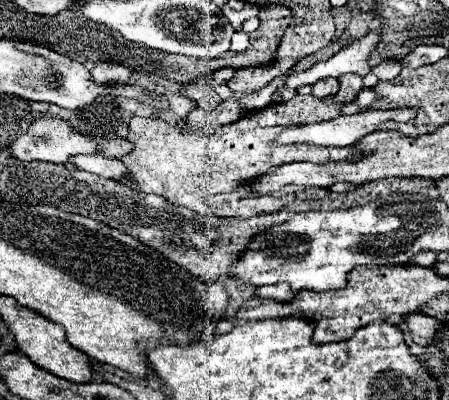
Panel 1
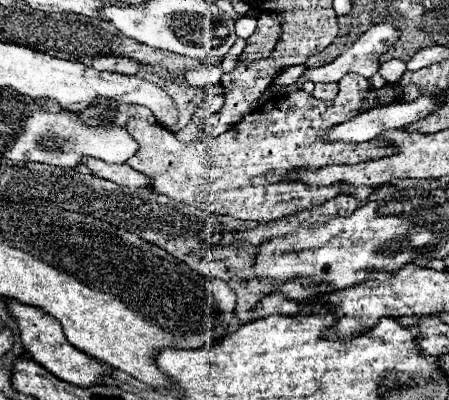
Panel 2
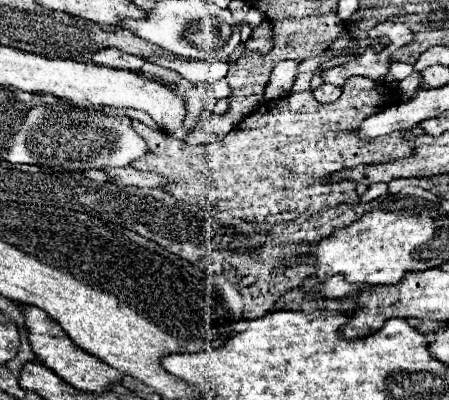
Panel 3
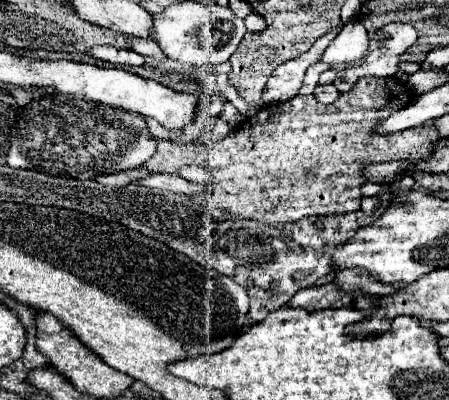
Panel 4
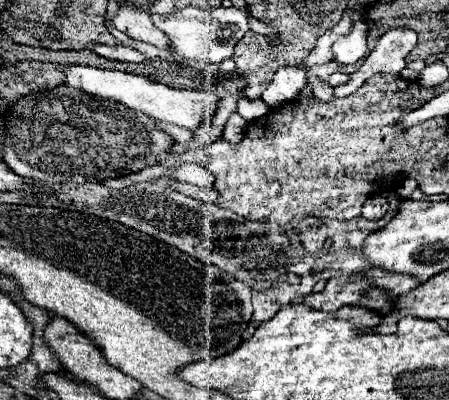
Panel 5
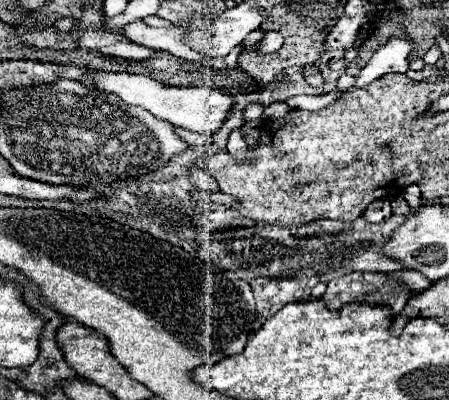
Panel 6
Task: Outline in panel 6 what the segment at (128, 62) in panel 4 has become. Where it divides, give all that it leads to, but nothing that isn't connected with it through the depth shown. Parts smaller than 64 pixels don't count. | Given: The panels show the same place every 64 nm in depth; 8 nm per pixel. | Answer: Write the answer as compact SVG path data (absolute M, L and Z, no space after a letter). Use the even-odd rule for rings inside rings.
M116 42L112 46L100 48L100 52L104 56L116 56L116 58L124 58L124 60L146 60L148 56L152 56L150 48L138 46L132 42Z

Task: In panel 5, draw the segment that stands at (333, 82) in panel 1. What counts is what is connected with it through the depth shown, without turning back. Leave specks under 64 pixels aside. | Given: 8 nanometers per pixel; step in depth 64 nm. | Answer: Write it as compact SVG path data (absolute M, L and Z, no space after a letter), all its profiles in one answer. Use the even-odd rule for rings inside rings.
M318 84L318 86L314 86L312 90L314 90L314 96L316 96L318 100L322 100L322 102L330 102L330 100L334 98L334 88L328 86L328 84Z

